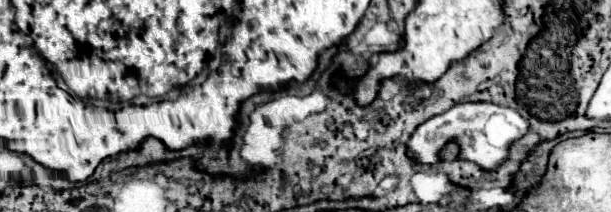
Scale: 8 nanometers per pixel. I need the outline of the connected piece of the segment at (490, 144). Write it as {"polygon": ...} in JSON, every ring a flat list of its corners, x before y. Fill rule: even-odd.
{"polygon":[[469,102,455,104,451,110,429,118,411,134,407,142,407,156,419,164,437,164,441,162,441,152,449,142,459,146,457,160,469,160,481,166,483,170,497,170,509,158,509,148,515,140,529,132,529,122,513,108,497,106,491,102]]}

